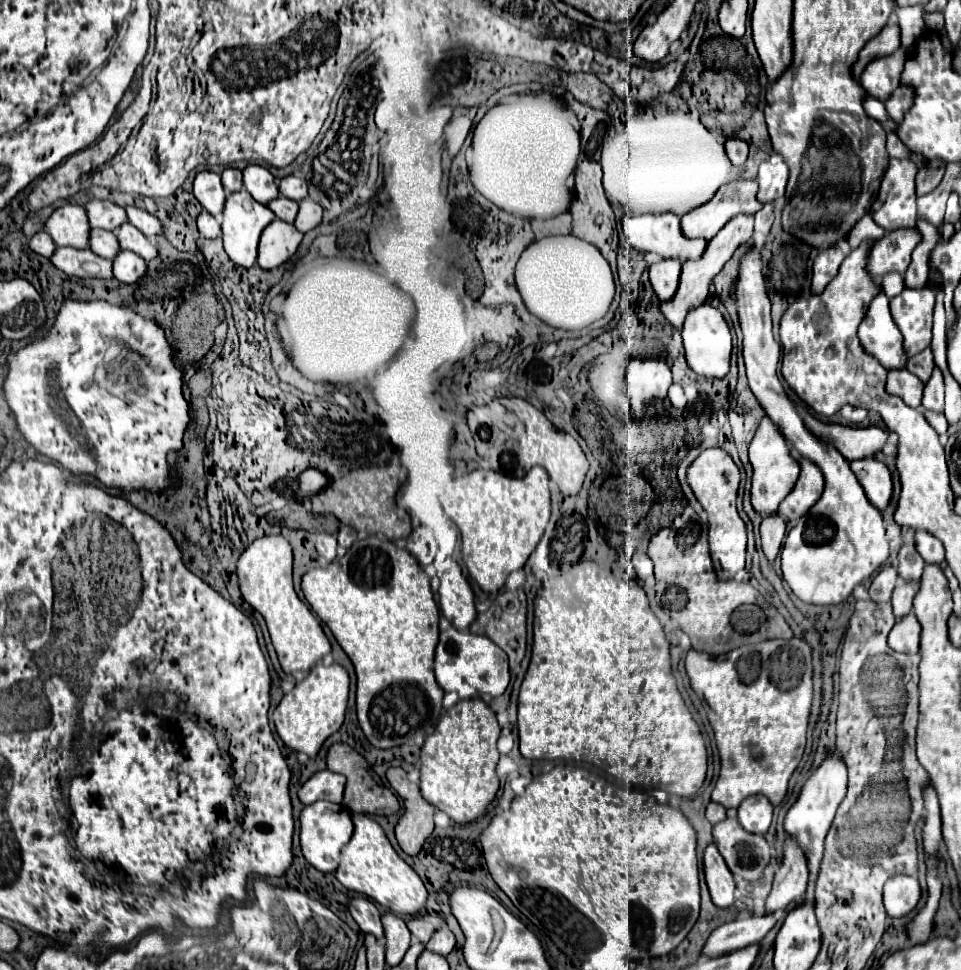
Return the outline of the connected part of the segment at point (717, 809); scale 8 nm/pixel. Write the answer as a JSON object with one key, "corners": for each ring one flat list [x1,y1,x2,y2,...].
{"corners":[[710,803,710,805,706,807,706,819,708,819,712,825,720,823,720,821,726,819,726,809,724,809,722,805,718,805,718,803]]}

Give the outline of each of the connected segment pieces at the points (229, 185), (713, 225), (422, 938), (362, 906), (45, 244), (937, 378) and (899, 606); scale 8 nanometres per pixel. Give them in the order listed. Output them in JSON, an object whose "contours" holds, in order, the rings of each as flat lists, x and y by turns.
{"contours":[[[226,167,224,173,222,173,222,187,224,187,226,193,240,191,244,187,244,183,242,183,242,171,240,169,232,169,232,167]],[[732,181,718,189,714,199,682,217,684,237,702,237,710,241,732,217,754,215,762,205,756,199,756,181]],[[420,915,420,917,412,917,410,921,406,921,406,925,408,925,408,929,410,929,410,933,414,935,414,939,416,941,420,941,420,943,428,943,428,939,430,939,430,935,436,931,436,929,440,929,442,927,442,919,438,917,438,915]],[[354,897,348,903,348,911,354,917,354,921,360,925,364,933,372,933,378,941,384,941,384,929,380,923,380,911,372,901,366,897]],[[46,231,34,233,34,235,30,237,30,241,28,241,28,247,30,247,34,253,42,255,42,257,50,257,50,255,54,253,54,249,56,249,56,245,52,245,52,239,50,239,50,235,46,235]],[[934,367,932,377,926,383,922,405,932,411,944,411,944,377,938,367]],[[898,581,894,593,892,593,892,607,894,607,894,615,900,619,904,615,908,615,912,611,912,599,914,595,920,591,920,581,916,583,906,583,906,581]]]}

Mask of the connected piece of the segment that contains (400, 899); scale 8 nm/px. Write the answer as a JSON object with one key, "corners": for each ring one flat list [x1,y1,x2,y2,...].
{"corners":[[352,813,354,833,346,847,342,847,340,853,340,865,336,869,336,879,350,891,364,893,372,901,380,903,382,907,398,913,398,915,416,915,424,909,428,891,422,883,422,879,416,875,416,871,404,863,390,841,386,839,382,827,370,819,368,815]]}

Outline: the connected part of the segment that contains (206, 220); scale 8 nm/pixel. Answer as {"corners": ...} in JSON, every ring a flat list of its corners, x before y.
{"corners":[[202,211,202,213,198,215,198,231,200,231,200,235,206,237,206,239,216,239,216,237,222,235,220,223,218,223,212,215,208,215,208,211]]}

